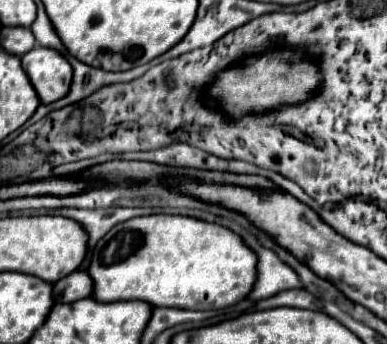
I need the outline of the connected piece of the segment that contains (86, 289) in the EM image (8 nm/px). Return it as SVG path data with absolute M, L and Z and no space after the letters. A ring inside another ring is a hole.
M74 272L54 284L54 300L56 302L76 302L92 296L92 278L88 272Z

